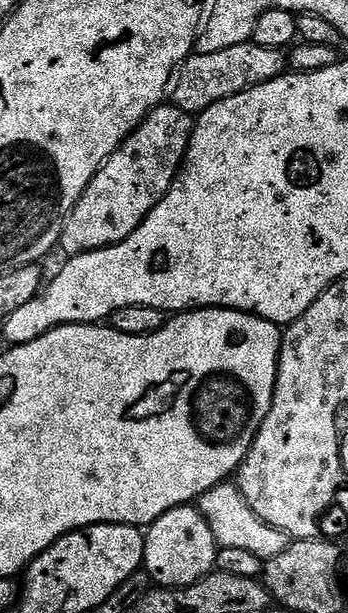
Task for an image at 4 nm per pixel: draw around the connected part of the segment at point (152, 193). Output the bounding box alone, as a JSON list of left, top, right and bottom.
[60,104,194,255]

